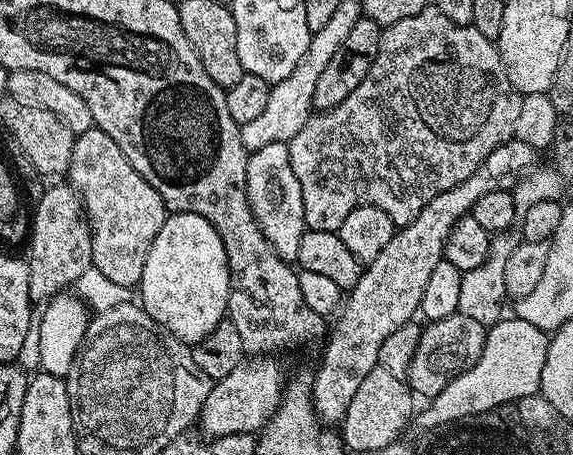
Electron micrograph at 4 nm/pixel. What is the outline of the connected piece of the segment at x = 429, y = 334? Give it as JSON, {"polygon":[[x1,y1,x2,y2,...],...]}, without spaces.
{"polygon":[[453,314,447,316,446,319,440,319,438,322,430,321,428,325,422,329,419,336,419,344,415,348,415,356,411,356,411,364,407,375,407,385,414,395,421,394,425,400,430,400,437,393,442,392,443,388,448,386,449,381,455,380,465,369,471,368,480,358,483,352,485,336,487,328,483,324,479,324,479,320,471,320,471,316,463,316,462,314]]}

